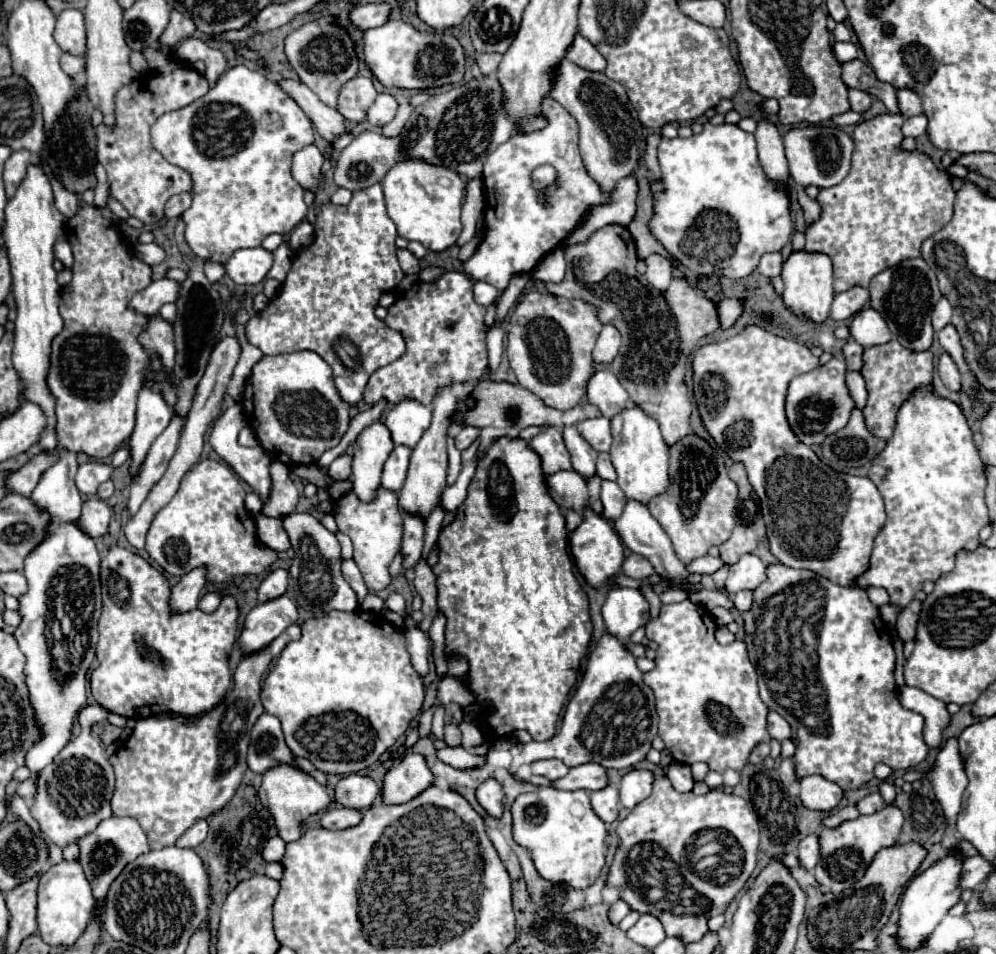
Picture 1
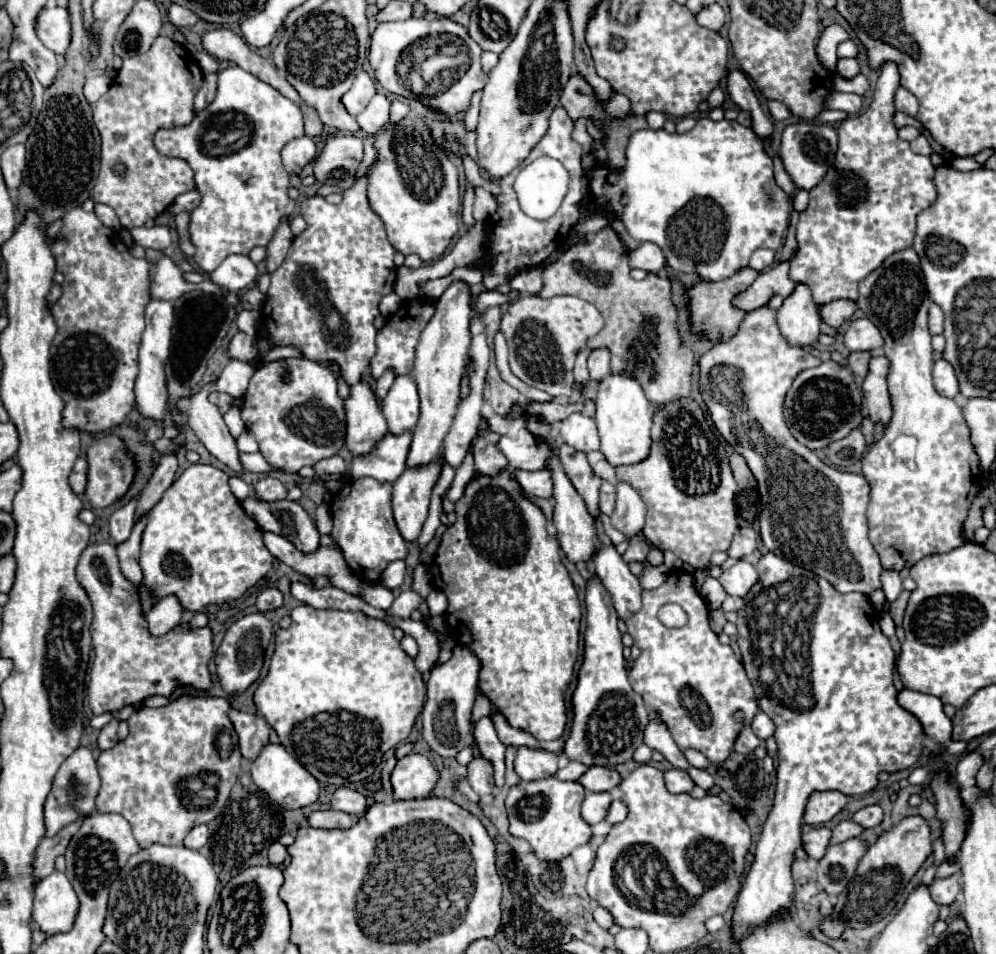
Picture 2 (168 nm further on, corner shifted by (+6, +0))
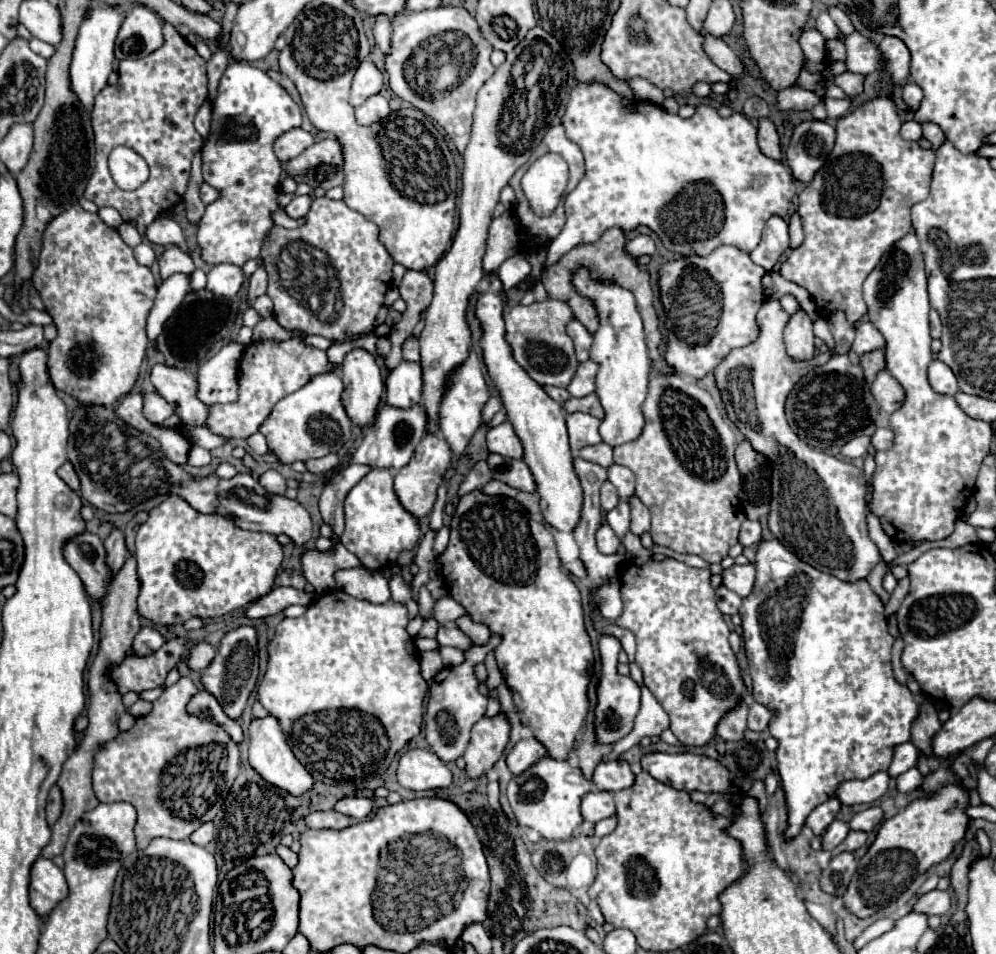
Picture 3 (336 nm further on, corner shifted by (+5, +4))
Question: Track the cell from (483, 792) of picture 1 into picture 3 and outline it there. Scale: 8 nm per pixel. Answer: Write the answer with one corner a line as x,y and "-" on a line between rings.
502,714
482,718
474,724
468,748
464,752
466,774
470,778
482,778
488,774
488,770
492,770
508,744
508,734
510,724

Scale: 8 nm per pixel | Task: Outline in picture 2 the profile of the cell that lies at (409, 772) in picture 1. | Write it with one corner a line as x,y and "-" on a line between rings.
409,754
397,762
391,774
393,798
395,800
425,798
431,794
437,782
439,772
431,764
431,760
421,754

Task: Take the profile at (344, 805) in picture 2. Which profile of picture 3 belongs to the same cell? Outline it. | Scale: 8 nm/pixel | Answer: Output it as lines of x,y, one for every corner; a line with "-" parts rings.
352,796
352,798
342,798
336,802
334,810
346,814
346,816
352,816
356,820
364,820
366,816
372,814
372,800
370,798
358,798
358,796

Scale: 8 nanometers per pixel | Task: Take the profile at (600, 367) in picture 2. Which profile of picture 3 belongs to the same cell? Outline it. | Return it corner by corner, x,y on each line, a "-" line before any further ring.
594,360
582,362
574,374
574,380
568,386
570,396
586,396
586,394
594,392
596,372
598,372
598,364

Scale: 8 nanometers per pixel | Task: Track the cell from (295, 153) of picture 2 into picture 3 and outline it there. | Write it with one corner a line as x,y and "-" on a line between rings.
294,128
294,130
288,130
286,134
282,134
274,142
274,152
280,162
288,162
288,160
296,158
298,154
302,154
312,144
314,144
314,136
310,132
306,132
302,128

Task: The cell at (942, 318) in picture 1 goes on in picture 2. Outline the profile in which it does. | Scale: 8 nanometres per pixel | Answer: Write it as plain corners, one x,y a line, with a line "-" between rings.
931,304
929,308
929,332
931,334
943,332
943,310
937,304

